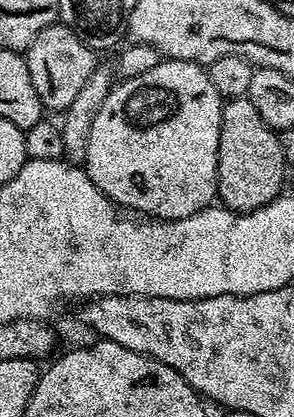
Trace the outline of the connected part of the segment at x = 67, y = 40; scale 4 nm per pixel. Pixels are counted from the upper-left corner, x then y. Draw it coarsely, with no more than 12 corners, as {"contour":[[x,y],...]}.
{"contour":[[63,24],[34,36],[30,84],[45,111],[67,112],[98,54]]}

